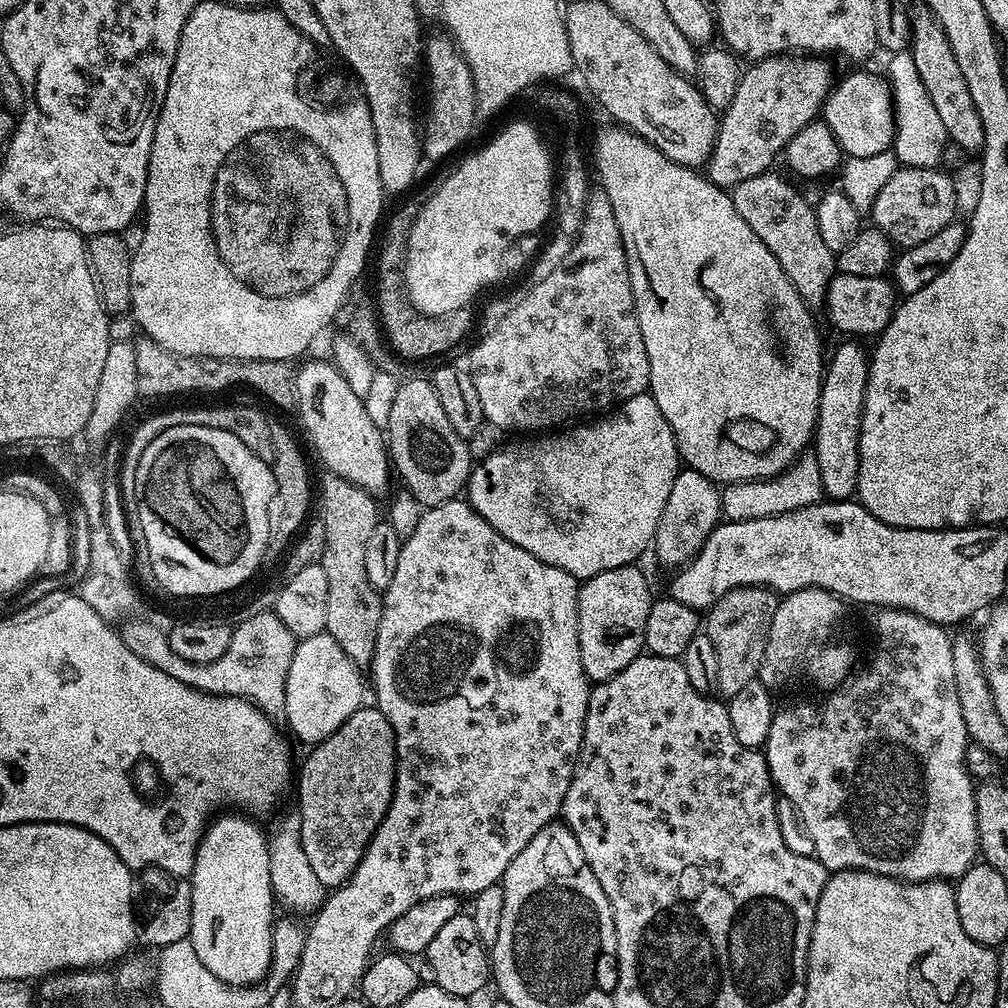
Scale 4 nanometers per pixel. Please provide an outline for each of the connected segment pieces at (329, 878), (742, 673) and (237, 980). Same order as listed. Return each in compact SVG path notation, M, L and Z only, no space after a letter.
M361 706L309 752L312 753L305 758L304 765L298 768L302 850L306 850L306 859L314 869L318 882L322 882L325 889L335 890L352 877L352 871L364 857L370 838L378 830L392 801L396 781L396 735L379 708Z
M735 588L707 609L706 631L718 662L718 686L721 697L730 698L761 675L770 622L778 603L777 593L768 588Z
M220 816L209 823L204 830L204 837L200 840L200 849L196 851L196 861L192 867L192 905L190 906L190 934L188 939L192 941L198 959L202 961L202 966L210 970L222 982L235 985L256 984L269 975L271 966L271 942L272 927L274 923L274 913L272 914L272 904L274 897L270 886L270 854L268 853L268 842L265 833L260 833L260 828L256 824L251 824L244 816Z

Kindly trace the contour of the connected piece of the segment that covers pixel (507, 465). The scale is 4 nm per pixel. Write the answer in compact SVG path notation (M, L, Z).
M648 392L593 420L593 424L580 422L551 434L520 438L517 444L505 443L473 467L466 485L468 503L498 534L580 582L606 570L636 564L639 556L653 547L658 518L662 518L666 498L674 490L674 478L682 470L674 430Z

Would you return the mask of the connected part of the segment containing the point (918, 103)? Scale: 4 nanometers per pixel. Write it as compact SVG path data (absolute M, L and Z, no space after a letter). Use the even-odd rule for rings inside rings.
M911 51L894 52L887 59L886 79L892 89L892 107L896 111L894 151L897 161L906 168L940 168L946 143L942 117L938 110L934 110L934 102L930 102L930 94L926 94L922 78L918 78Z

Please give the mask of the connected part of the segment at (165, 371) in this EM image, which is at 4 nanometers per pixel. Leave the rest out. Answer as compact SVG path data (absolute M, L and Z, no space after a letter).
M140 334L135 337L134 343L135 369L137 370L137 390L144 396L176 396L179 392L220 392L223 388L232 388L235 384L245 384L256 392L261 392L268 400L280 404L283 400L291 401L294 396L294 384L290 379L283 363L275 360L219 360L213 356L179 356L167 352L161 344L154 342L150 337Z

